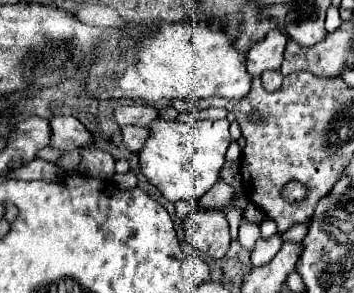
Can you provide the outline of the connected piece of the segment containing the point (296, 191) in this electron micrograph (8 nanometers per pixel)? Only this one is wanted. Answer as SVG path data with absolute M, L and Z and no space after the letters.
M297 181L289 182L282 191L284 198L291 203L301 201L305 197L306 192L305 186Z

